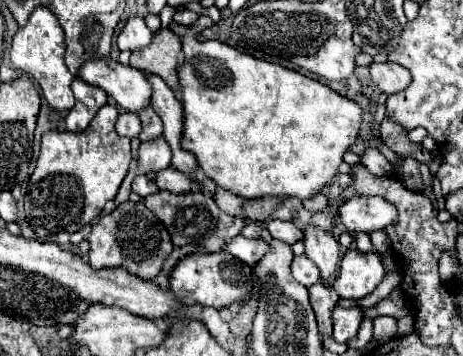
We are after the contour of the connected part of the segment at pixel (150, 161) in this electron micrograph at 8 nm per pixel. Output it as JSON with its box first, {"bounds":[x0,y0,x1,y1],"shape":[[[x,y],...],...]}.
{"bounds":[115,136,171,204],"shape":[[[159,136],[155,140],[149,140],[149,142],[141,142],[139,160],[137,160],[135,168],[127,172],[119,192],[115,196],[115,204],[121,204],[121,202],[129,200],[129,194],[131,194],[129,188],[131,188],[131,182],[137,176],[143,176],[143,174],[149,174],[149,172],[161,172],[169,166],[171,166],[171,148],[169,148],[169,144],[165,142],[163,136]]]}

